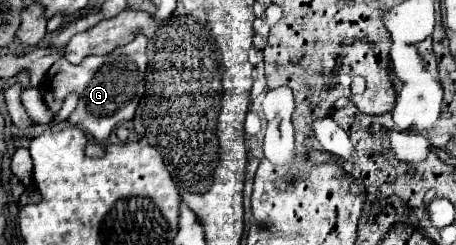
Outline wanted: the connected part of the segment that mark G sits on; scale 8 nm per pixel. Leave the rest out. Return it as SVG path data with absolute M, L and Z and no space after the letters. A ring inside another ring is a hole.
M140 35L132 43L114 49L104 57L86 57L82 63L72 65L66 59L58 59L46 73L40 83L40 93L48 109L58 115L64 99L70 93L78 95L76 109L68 115L68 123L84 129L96 141L106 141L110 133L122 123L130 121L136 113L136 107L144 95L144 77L146 77L146 37Z

